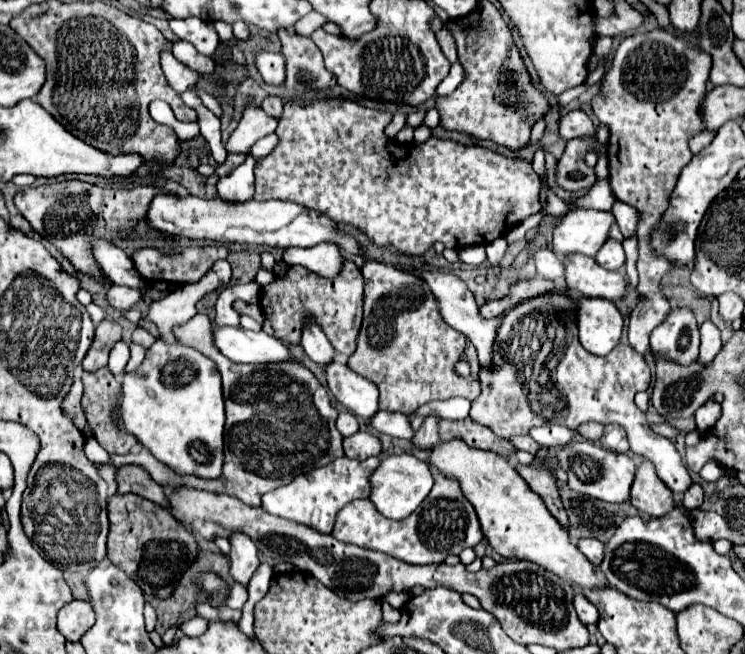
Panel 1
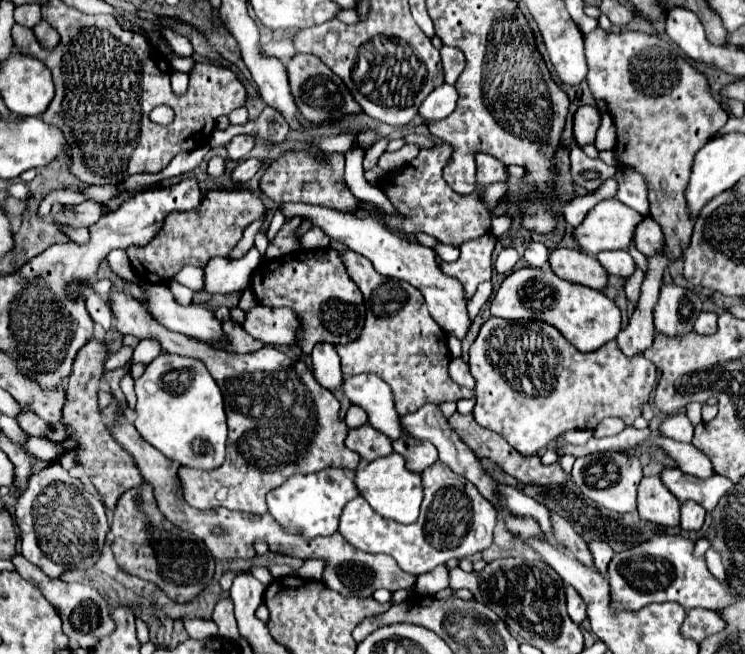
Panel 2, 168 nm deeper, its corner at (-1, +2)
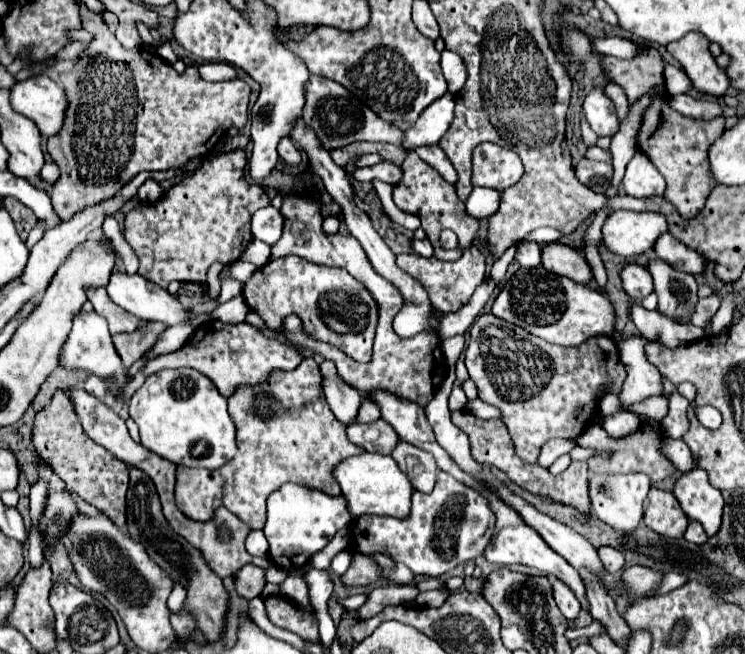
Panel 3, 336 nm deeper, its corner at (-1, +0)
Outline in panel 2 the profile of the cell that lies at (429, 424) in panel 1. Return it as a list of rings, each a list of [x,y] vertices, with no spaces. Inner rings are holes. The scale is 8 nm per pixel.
[[[401,436],[393,442],[393,452],[407,458],[407,470],[423,472],[437,462],[437,448],[431,442],[423,442],[413,436]]]

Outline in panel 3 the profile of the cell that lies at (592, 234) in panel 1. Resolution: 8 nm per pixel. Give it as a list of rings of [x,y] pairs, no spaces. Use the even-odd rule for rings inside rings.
[[[615,210],[603,224],[603,244],[617,256],[633,258],[651,250],[655,238],[665,232],[663,214]]]

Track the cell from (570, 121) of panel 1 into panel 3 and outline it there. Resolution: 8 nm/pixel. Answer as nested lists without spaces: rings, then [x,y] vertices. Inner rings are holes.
[[[593,90],[583,102],[583,114],[597,136],[613,136],[619,130],[615,108],[603,90]]]

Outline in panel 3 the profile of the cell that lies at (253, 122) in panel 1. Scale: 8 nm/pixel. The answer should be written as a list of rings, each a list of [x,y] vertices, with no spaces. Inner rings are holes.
[[[237,148],[227,154],[219,154],[203,160],[203,166],[199,172],[193,172],[191,176],[183,178],[183,184],[175,184],[163,200],[159,200],[155,206],[143,206],[143,208],[133,208],[125,216],[125,240],[127,244],[135,250],[139,258],[139,274],[163,288],[169,286],[169,282],[179,280],[179,282],[199,282],[205,284],[205,274],[207,268],[213,262],[223,262],[231,264],[239,258],[243,248],[251,242],[251,216],[255,210],[269,206],[269,196],[259,184],[253,184],[245,180],[243,166],[247,164],[245,150]]]

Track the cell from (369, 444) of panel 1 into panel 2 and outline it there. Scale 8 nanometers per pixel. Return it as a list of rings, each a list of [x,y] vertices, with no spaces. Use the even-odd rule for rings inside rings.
[[[363,424],[359,428],[349,430],[345,444],[349,450],[355,450],[367,462],[383,458],[393,452],[391,440],[383,432],[375,430],[371,424]]]

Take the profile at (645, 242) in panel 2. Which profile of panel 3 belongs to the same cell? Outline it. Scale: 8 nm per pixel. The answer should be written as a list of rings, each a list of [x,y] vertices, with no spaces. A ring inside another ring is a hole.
[[[661,234],[655,240],[655,256],[663,262],[667,262],[671,268],[687,272],[687,274],[699,274],[705,268],[705,260],[701,258],[701,254],[697,254],[695,250],[687,248],[683,242],[675,240],[671,234]]]

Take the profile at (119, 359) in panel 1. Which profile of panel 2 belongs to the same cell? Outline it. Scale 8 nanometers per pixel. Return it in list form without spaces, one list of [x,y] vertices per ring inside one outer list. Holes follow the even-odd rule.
[[[143,339],[134,348],[130,362],[132,364],[143,363],[147,365],[160,354],[160,351],[161,346],[157,340]]]

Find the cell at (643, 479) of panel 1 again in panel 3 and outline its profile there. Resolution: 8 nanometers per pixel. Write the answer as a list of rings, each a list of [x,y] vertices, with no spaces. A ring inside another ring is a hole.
[[[651,488],[643,522],[667,538],[681,538],[685,534],[689,518],[683,514],[677,498],[671,492]]]

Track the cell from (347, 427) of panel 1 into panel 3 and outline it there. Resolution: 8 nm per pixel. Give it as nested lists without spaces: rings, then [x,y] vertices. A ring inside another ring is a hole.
[[[363,400],[361,402],[361,406],[359,406],[359,414],[357,414],[357,422],[375,422],[375,420],[379,420],[379,408],[373,404],[373,402],[369,402],[369,400]]]

